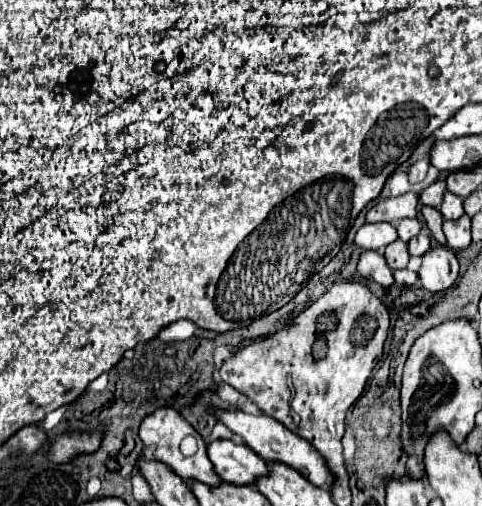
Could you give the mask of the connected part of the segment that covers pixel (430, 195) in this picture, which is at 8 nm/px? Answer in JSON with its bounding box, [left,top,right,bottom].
[419,179,445,207]

